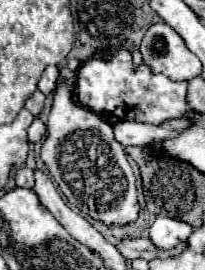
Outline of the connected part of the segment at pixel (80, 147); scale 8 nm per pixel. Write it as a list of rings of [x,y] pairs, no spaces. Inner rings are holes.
[[[58,81],[46,129],[40,157],[70,205],[108,227],[134,223],[140,213],[140,203],[124,147],[114,139],[112,127],[102,115],[76,103],[64,81]]]

